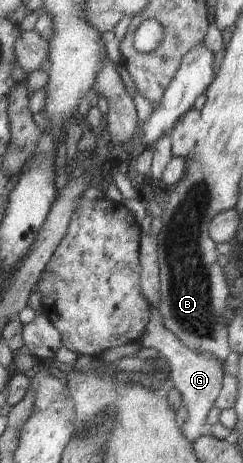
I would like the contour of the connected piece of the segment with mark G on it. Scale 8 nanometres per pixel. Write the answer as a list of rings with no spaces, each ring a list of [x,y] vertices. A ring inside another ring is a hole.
[[[156,308],[150,311],[149,323],[147,323],[147,327],[145,327],[145,331],[143,331],[143,335],[141,335],[137,343],[140,347],[153,347],[153,349],[157,349],[161,358],[168,361],[170,365],[170,387],[177,389],[182,397],[181,433],[183,433],[183,437],[189,443],[197,441],[199,437],[206,434],[205,423],[207,415],[214,407],[215,400],[219,397],[221,383],[225,375],[223,373],[223,365],[217,359],[208,359],[196,354],[194,351],[189,351],[185,345],[181,345],[181,341],[169,329],[165,329],[161,313]],[[182,416],[185,416],[185,421],[181,421]]]

